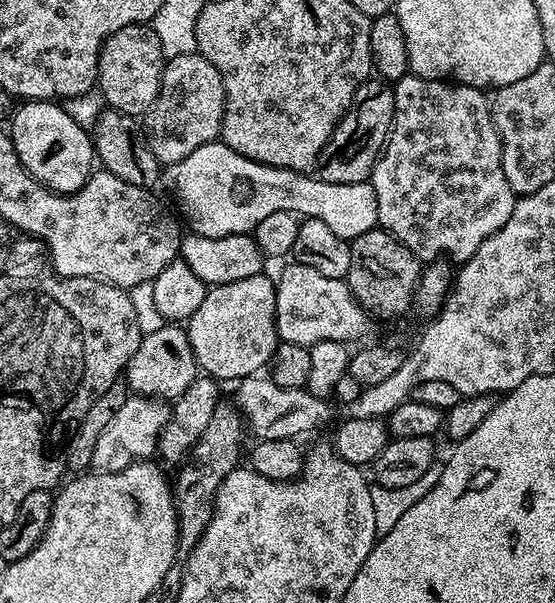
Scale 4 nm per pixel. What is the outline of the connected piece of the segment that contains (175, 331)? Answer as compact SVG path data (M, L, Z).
M166 324L162 328L158 328L158 332L143 335L138 344L138 352L134 352L134 356L130 356L126 371L129 391L146 398L161 400L174 400L178 396L182 396L182 392L186 392L186 388L190 388L190 384L197 377L198 367L194 356L194 348L190 348L187 329L180 324Z

